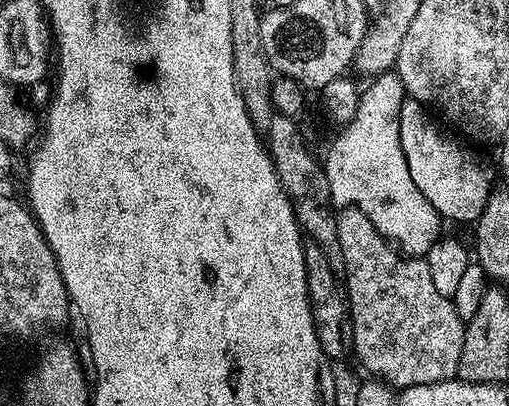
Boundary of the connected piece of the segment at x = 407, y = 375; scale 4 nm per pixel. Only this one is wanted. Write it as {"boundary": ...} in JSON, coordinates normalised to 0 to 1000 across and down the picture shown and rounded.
{"boundary":[[[680,507],[664,525],[662,559],[678,643],[674,704],[682,717],[697,882],[701,872],[735,933],[762,941],[774,956],[845,951],[896,933],[902,877],[910,877],[916,786],[894,768],[890,736],[862,729],[833,633],[782,623],[701,507]]]}

